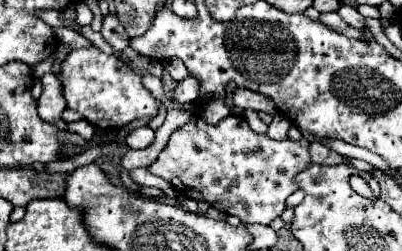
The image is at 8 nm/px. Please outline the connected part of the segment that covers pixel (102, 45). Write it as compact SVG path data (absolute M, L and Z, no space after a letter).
M83 26L79 32L81 32L87 40L91 40L91 42L101 50L101 52L105 52L105 54L115 54L113 48L111 48L111 46L109 46L101 36L99 36L99 32L93 32L93 30L91 30L91 26Z

